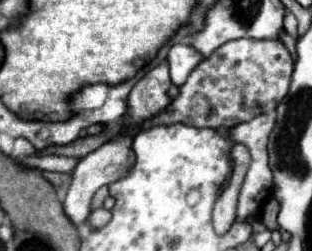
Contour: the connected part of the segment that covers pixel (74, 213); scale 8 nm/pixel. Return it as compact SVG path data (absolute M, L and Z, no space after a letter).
M121 136L121 138L113 140L113 142L103 144L101 148L97 148L97 150L91 152L89 156L81 158L79 164L75 166L75 170L73 170L73 174L71 174L71 178L73 178L73 180L71 180L71 186L69 186L69 192L67 192L65 202L63 202L65 214L71 218L71 222L73 222L75 226L81 226L81 224L87 220L87 216L89 216L89 212L91 212L89 204L91 204L93 194L95 194L101 186L107 186L107 184L111 184L113 180L119 180L121 176L125 176L129 164L133 164L133 152L129 152L129 144L131 144L131 138L129 138L129 136Z

